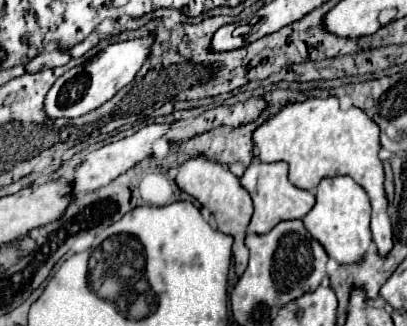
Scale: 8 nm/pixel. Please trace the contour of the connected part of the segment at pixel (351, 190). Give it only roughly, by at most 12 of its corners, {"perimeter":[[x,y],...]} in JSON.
{"perimeter":[[329,177],[303,217],[337,263],[361,263],[371,203],[351,177]]}

